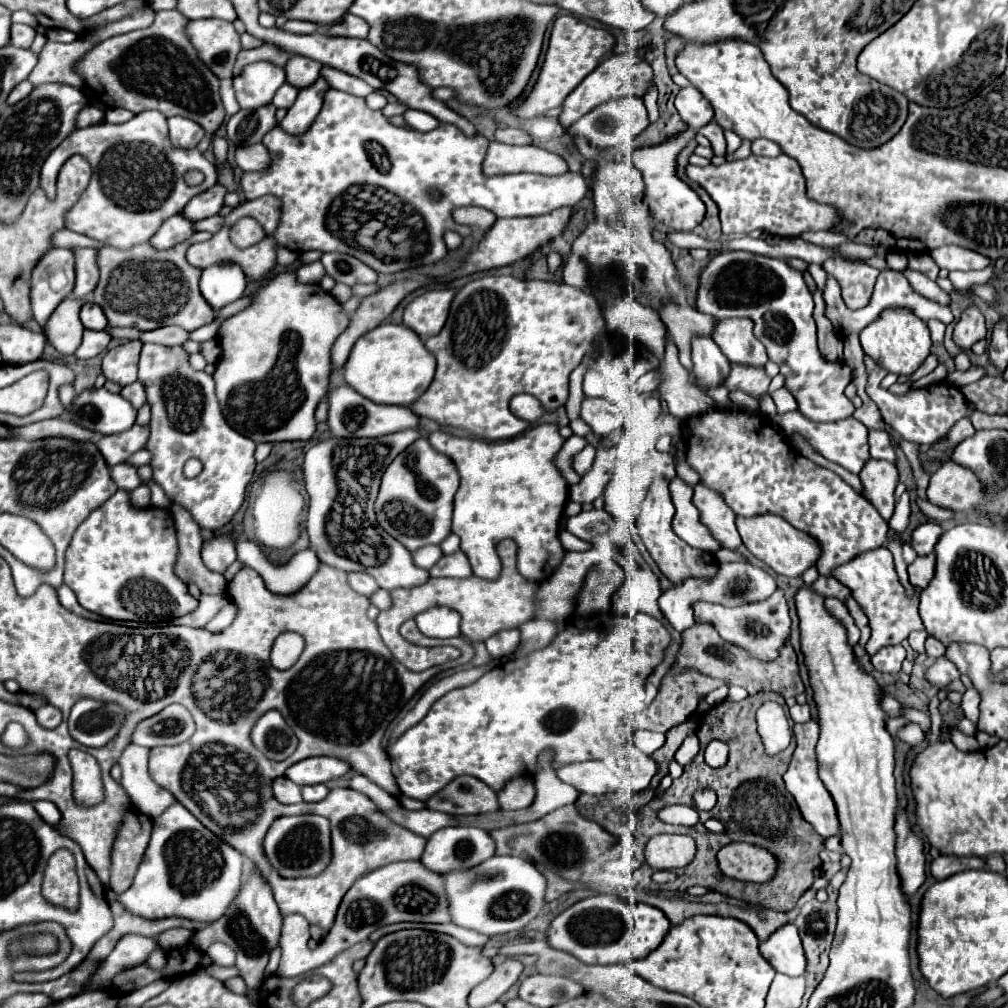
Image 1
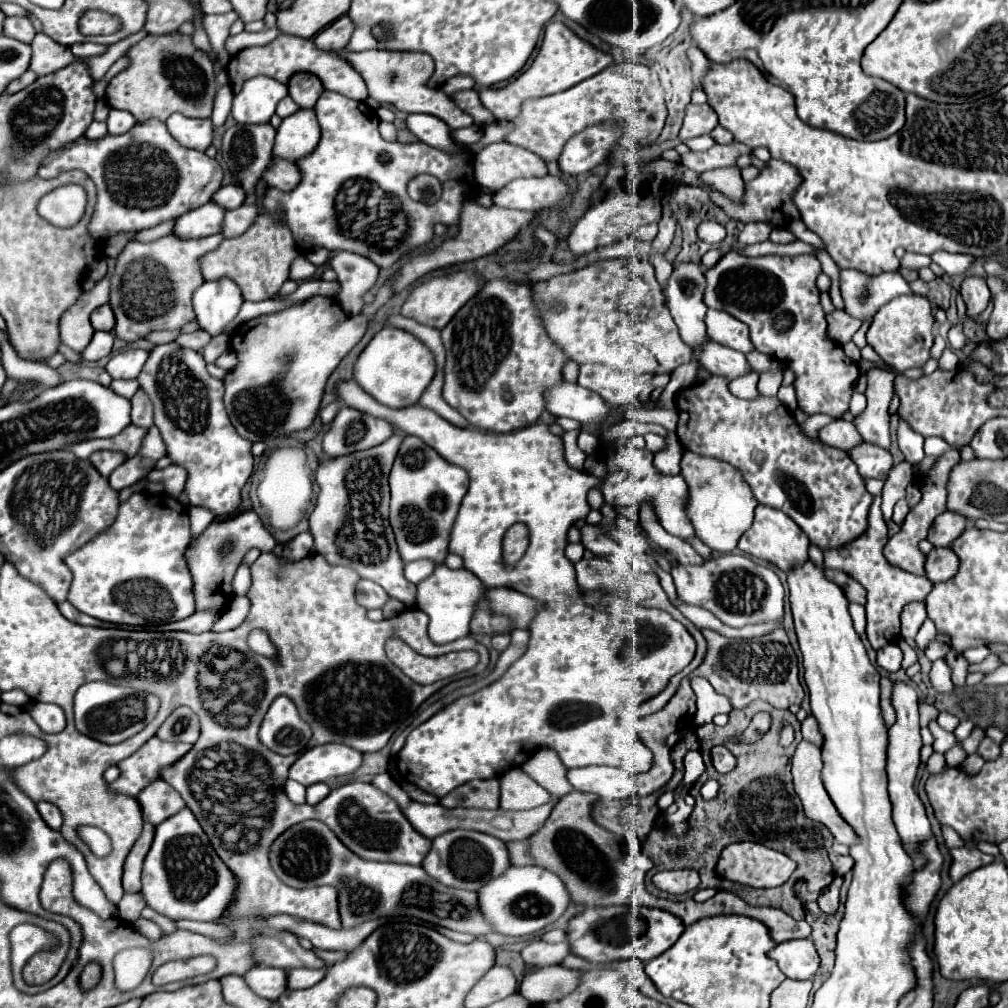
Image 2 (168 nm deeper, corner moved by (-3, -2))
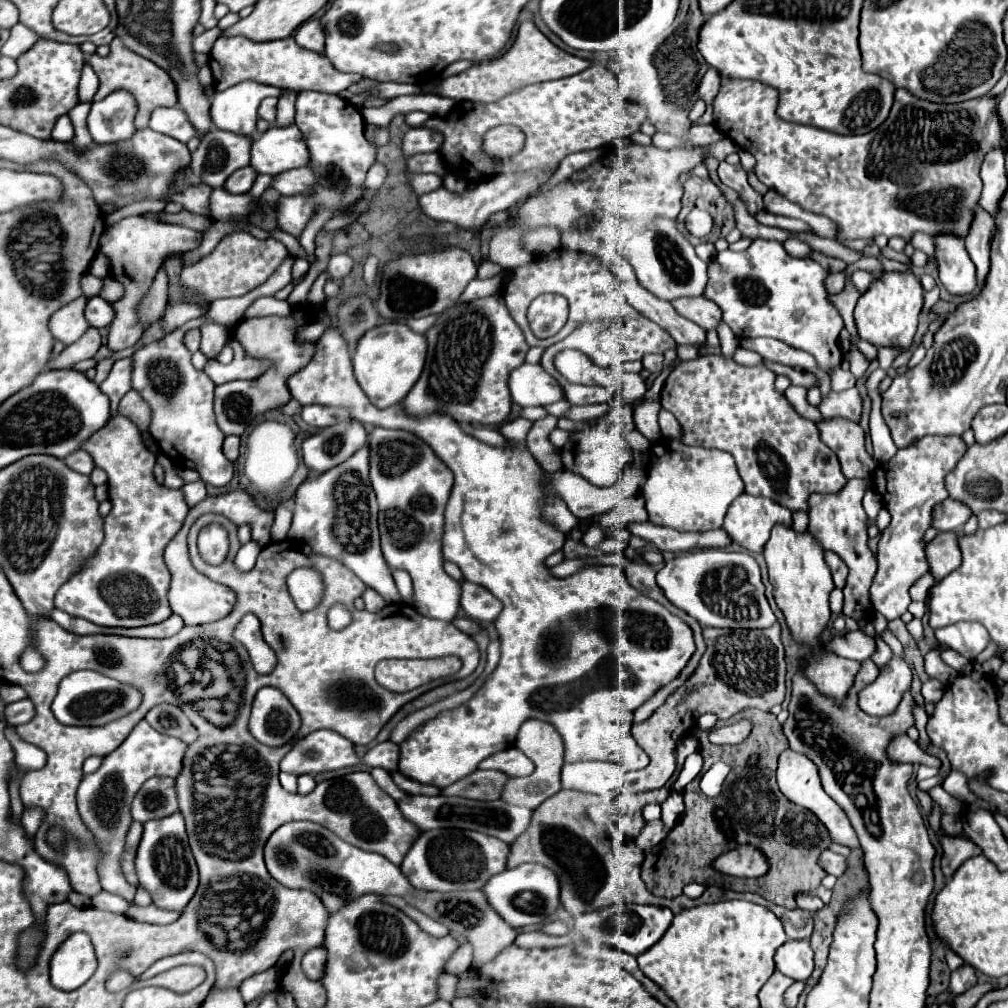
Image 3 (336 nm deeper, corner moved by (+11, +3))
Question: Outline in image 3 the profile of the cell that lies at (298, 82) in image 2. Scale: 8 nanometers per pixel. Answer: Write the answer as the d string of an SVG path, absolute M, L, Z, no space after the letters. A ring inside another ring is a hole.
M285 91L279 97L275 125L293 125L293 119L295 119L295 97L297 95L293 91Z

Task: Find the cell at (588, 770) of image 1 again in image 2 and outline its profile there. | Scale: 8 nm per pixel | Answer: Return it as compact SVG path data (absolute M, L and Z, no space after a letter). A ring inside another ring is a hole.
M585 766L567 772L567 780L579 792L589 792L607 800L623 800L635 796L633 778L613 766Z

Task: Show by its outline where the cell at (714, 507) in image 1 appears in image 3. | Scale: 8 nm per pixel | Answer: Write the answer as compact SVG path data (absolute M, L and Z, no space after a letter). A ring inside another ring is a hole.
M659 441L651 447L651 467L641 489L649 521L677 531L719 529L731 501L741 493L743 481L727 451L689 447L681 441Z

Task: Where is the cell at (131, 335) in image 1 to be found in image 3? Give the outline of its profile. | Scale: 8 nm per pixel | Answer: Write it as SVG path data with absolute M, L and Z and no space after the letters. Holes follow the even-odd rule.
M173 305L173 307L165 309L161 325L169 333L169 331L181 327L183 323L187 323L191 319L201 317L201 313L203 313L203 307L199 307L199 305Z

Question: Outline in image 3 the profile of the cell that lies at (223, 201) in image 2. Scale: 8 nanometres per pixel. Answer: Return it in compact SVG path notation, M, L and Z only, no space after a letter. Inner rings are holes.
M247 165L247 167L235 171L235 173L227 179L225 189L231 191L231 193L247 193L247 191L253 187L255 179L257 179L257 173L253 171L251 165Z

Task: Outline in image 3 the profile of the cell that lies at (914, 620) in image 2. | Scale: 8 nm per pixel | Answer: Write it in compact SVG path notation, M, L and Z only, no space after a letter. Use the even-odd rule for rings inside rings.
M959 435L921 437L917 443L899 449L887 463L879 465L879 469L885 471L885 487L879 487L879 477L875 471L873 489L883 497L883 507L889 511L891 523L881 531L877 555L879 569L869 593L873 609L887 619L897 619L907 611L911 603L909 587L929 571L923 535L931 527L933 507L949 497L945 489L945 475L953 471L965 451L967 445Z

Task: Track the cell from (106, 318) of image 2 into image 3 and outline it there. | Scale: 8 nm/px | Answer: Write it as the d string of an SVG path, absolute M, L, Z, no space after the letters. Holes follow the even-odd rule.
M91 297L87 301L87 307L85 307L85 319L89 321L91 327L95 329L103 329L103 327L109 327L111 321L115 317L115 311L113 311L113 305L109 301L105 301L103 297Z

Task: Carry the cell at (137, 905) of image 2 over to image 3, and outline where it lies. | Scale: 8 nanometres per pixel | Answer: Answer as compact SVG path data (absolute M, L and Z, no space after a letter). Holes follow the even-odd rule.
M143 719L135 725L129 737L113 753L109 753L103 759L103 765L95 773L83 777L77 789L77 805L79 805L79 815L83 823L93 833L97 841L97 849L101 851L101 859L97 863L97 875L99 875L99 883L103 891L115 893L127 901L133 901L135 885L127 883L119 865L123 849L125 849L125 835L133 821L131 801L149 777L155 777L155 775L177 777L183 769L185 751L187 751L187 743L155 731Z

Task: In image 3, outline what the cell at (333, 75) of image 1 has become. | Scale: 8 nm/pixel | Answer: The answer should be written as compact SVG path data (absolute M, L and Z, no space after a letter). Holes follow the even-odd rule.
M219 37L209 53L209 65L215 79L215 91L225 91L241 81L257 81L263 85L273 85L281 89L299 91L321 91L321 93L339 93L361 81L361 75L341 73L333 69L331 61L325 55L313 55L295 43L293 37L279 41L255 43L245 37Z

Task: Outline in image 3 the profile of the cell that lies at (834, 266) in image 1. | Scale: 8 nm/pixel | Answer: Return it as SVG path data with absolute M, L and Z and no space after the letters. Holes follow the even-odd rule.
M721 77L721 91L713 101L713 125L731 137L739 149L749 151L751 147L751 155L757 159L755 175L761 183L803 209L837 221L841 225L837 237L871 239L881 233L887 237L899 235L909 241L917 231L927 235L967 235L975 203L981 195L981 161L1001 139L1001 123L995 111L997 99L981 97L955 105L937 105L917 99L905 89L897 89L887 121L865 135L837 135L815 127L787 123L775 115L775 103L777 91L773 87L757 81Z

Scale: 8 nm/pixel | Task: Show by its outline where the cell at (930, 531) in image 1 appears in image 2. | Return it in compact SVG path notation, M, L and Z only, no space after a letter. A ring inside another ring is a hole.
M945 510L943 514L939 514L935 518L935 522L931 524L931 532L927 534L927 540L937 548L937 546L949 546L955 538L961 536L961 532L965 530L967 520L957 514L957 512L949 512Z

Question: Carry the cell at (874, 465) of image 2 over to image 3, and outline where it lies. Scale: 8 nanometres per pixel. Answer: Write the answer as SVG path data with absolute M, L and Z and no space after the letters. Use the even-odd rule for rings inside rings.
M823 419L817 423L817 427L821 441L829 445L829 449L833 449L833 453L839 457L841 471L847 479L871 477L877 463L865 451L865 437L859 423L849 419Z

